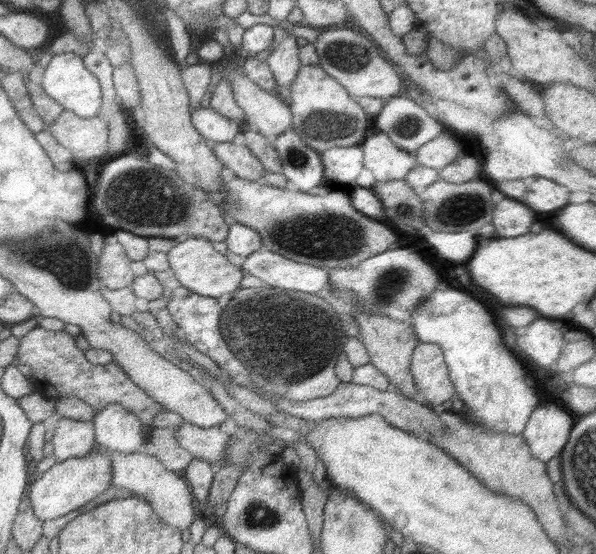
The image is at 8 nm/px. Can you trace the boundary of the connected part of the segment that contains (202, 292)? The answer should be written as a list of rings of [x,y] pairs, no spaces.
[[[191,237],[191,239],[185,239],[183,243],[177,243],[167,253],[167,261],[173,271],[173,279],[177,279],[183,287],[187,287],[189,293],[195,293],[199,297],[219,299],[225,293],[235,293],[243,279],[241,269],[231,265],[225,255],[221,255],[213,249],[213,243],[209,243],[201,237]]]

